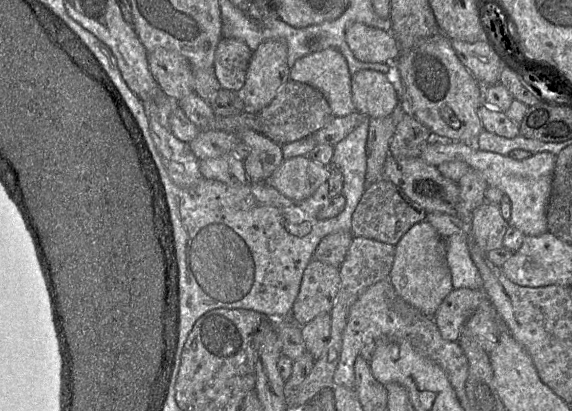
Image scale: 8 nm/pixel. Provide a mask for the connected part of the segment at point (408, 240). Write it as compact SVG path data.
M426 220L413 225L395 245L389 279L398 296L432 318L442 301L453 290L445 239Z

